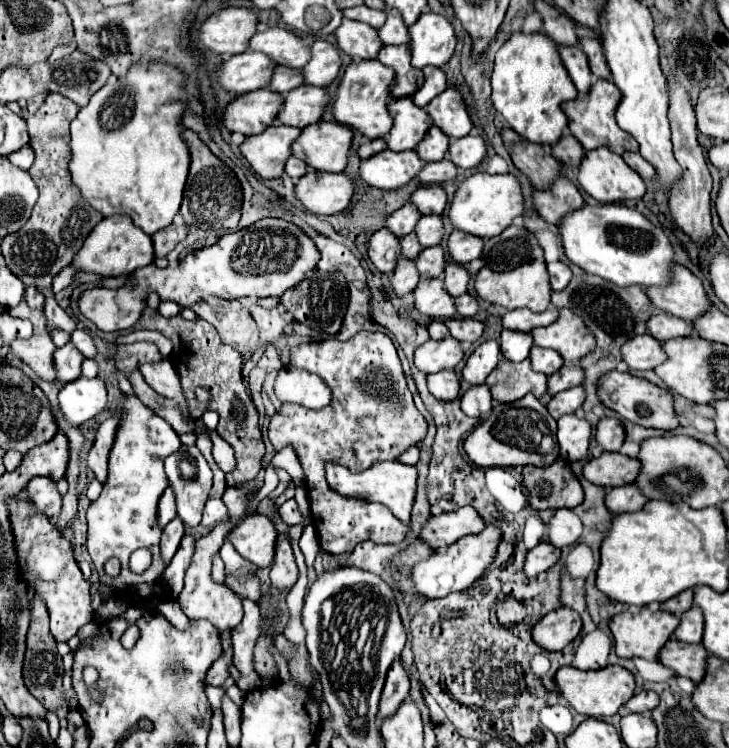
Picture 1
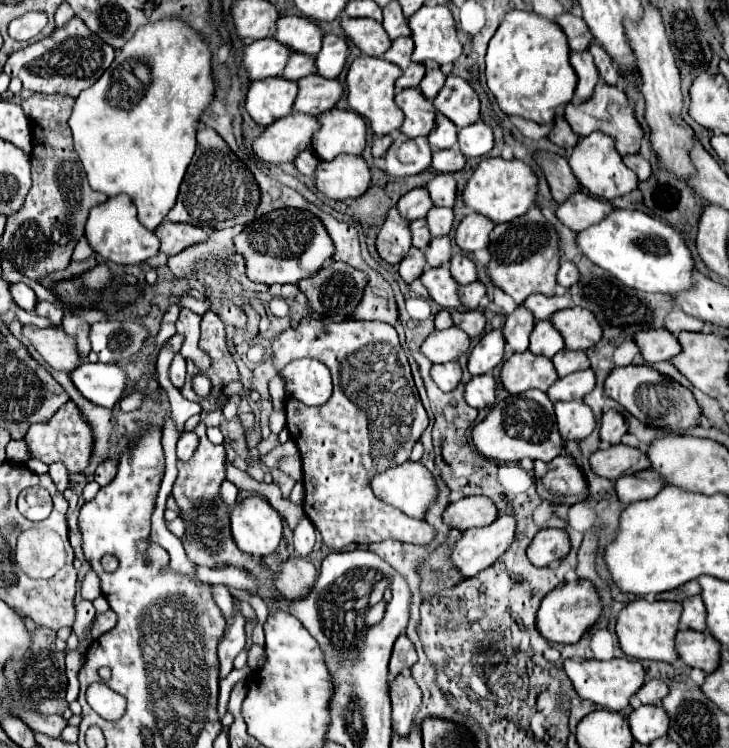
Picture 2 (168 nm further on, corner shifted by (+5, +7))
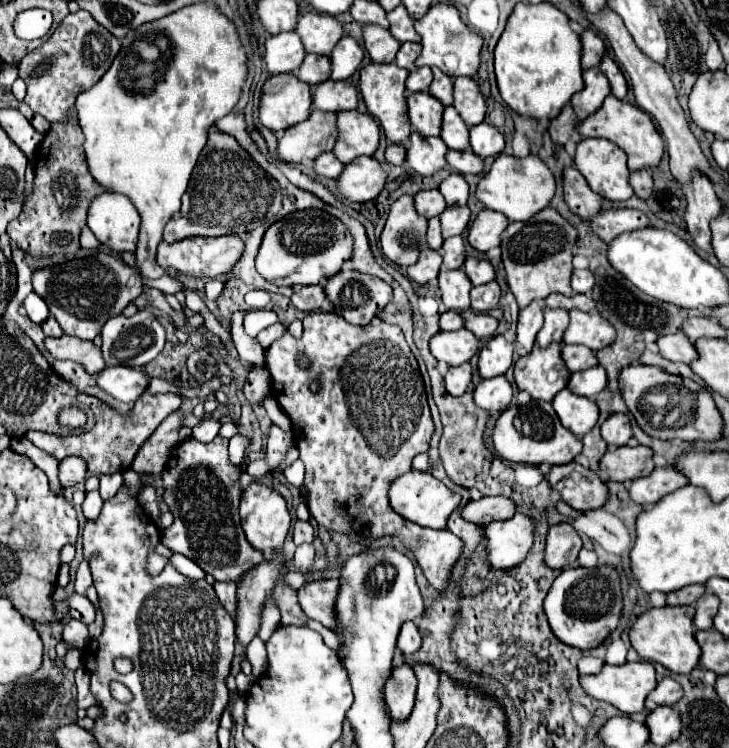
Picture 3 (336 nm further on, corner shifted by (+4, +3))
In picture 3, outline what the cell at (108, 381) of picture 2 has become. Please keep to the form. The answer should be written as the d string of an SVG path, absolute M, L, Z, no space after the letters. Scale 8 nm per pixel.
M105 367L95 375L95 381L107 395L125 403L135 403L147 387L145 371L131 367Z

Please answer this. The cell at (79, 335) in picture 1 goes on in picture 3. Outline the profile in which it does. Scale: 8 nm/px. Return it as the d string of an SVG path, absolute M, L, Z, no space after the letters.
M137 311L135 317L123 317L123 315L111 317L101 329L101 339L103 339L103 347L101 347L103 359L107 365L143 367L161 353L161 349L165 345L165 329L155 319L153 313Z

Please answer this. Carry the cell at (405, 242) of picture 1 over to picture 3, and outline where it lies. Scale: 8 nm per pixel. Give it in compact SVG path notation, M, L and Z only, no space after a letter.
M433 217L433 219L429 219L427 245L429 245L433 251L439 251L439 249L441 249L441 243L443 243L443 237L441 237L441 225L439 225L439 219Z

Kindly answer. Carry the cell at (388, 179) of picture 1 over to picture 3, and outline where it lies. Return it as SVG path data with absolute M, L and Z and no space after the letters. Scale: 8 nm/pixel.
M411 133L407 143L405 165L415 173L427 177L447 165L445 153L447 153L447 145L443 143L441 137L423 139L419 133Z

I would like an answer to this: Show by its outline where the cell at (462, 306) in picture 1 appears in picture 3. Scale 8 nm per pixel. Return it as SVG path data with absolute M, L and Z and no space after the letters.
M489 281L485 285L473 287L471 289L471 309L473 311L491 311L499 305L499 297L501 297L501 289L495 281Z

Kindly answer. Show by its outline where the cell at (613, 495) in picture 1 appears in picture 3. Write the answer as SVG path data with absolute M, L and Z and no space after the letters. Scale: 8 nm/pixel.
M667 465L667 467L655 467L655 471L649 477L643 479L635 479L629 487L629 497L641 505L641 507L649 507L655 505L661 497L669 495L671 491L687 485L687 477L683 477L683 473L679 473L675 467Z

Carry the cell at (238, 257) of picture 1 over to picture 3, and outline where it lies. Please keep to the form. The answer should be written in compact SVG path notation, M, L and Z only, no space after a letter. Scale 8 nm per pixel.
M305 209L285 215L265 231L255 267L261 277L277 287L319 285L341 269L341 265L351 257L351 251L353 239L339 219L323 209Z

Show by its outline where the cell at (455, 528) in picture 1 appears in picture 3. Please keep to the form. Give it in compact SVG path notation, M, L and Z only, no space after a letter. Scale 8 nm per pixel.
M481 497L479 501L469 501L461 511L463 519L479 527L485 527L493 521L507 521L513 515L515 515L515 505L507 497Z

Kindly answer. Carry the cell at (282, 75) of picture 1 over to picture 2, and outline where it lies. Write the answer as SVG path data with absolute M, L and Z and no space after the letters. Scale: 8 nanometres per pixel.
M290 53L288 65L282 73L282 77L290 79L290 81L298 81L302 77L308 77L312 73L316 73L316 57L312 55L304 55L304 53Z

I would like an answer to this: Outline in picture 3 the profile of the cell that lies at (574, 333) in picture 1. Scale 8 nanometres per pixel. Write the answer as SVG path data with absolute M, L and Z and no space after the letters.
M569 311L569 327L563 335L563 343L567 345L585 345L591 351L599 351L615 341L613 325L603 319L599 313L583 313Z

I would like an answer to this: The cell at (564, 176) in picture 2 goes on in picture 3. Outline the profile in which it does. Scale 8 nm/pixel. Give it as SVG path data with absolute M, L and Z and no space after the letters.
M575 167L563 169L563 193L569 209L581 219L593 217L603 205L603 197L591 191L585 177Z

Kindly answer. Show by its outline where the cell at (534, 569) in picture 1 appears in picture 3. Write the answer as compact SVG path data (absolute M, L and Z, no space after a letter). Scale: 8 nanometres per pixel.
M559 523L549 527L545 541L545 563L551 569L563 569L573 565L581 549L581 539L569 523Z

